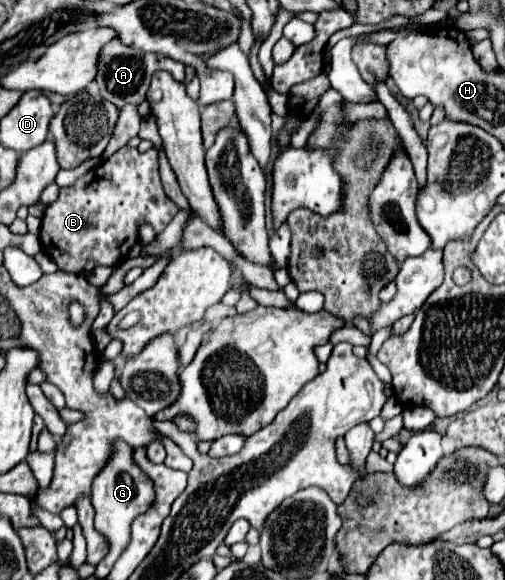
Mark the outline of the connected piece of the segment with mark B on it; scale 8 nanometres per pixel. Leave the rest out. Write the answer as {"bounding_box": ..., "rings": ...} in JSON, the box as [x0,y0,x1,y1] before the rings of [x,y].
{"bounding_box":[40,146,178,274],"rings":[[[124,146],[78,178],[74,186],[60,188],[58,200],[44,212],[40,240],[44,252],[60,270],[88,274],[94,266],[116,266],[128,256],[130,248],[138,242],[140,220],[150,222],[156,234],[160,234],[176,212],[178,208],[166,198],[160,184],[156,150],[140,154],[132,146]]]}

